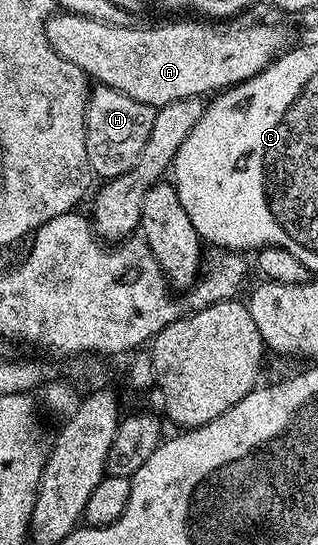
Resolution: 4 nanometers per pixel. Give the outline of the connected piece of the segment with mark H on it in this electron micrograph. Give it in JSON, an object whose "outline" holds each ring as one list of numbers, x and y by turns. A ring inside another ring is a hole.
{"outline":[[96,85,90,91,86,106,85,148,86,159,98,179,106,180,124,174,135,166,149,132,153,132,155,111,156,107,107,86]]}

